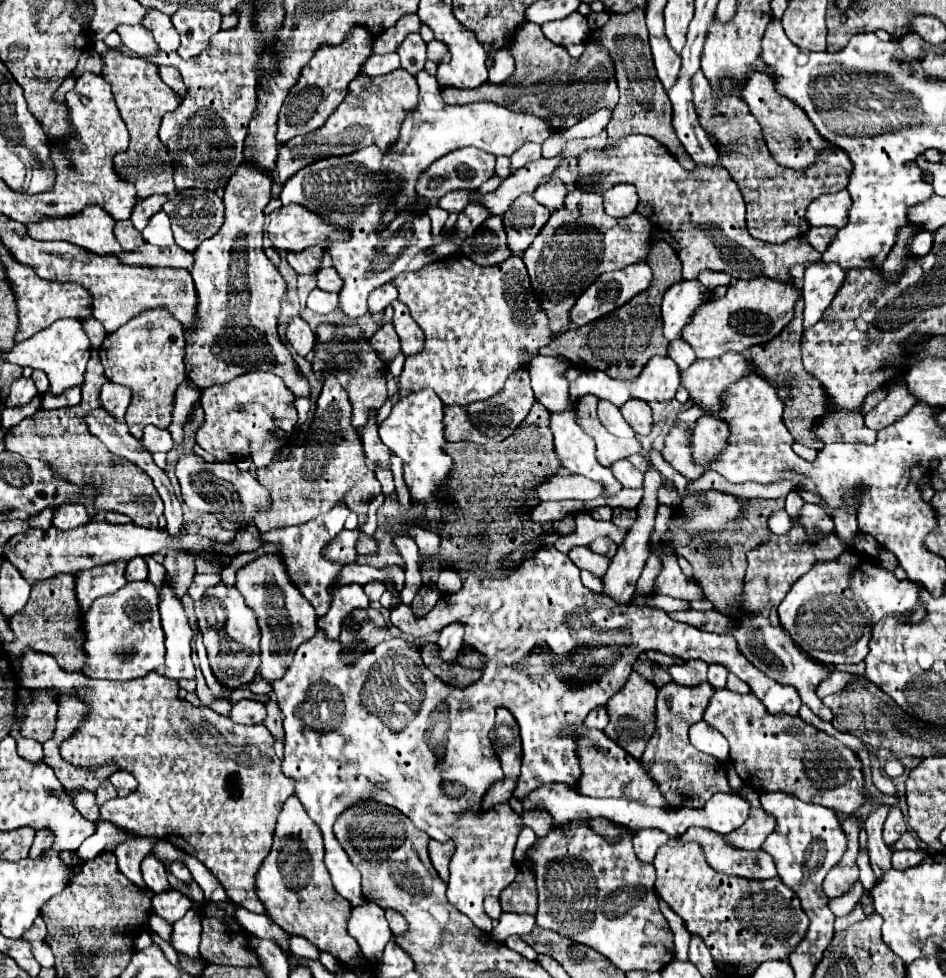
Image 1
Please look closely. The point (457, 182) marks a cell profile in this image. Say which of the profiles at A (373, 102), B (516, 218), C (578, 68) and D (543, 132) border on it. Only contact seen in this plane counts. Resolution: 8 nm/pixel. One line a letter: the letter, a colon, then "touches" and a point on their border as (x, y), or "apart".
A: apart
B: apart
C: apart
D: touches (444, 155)

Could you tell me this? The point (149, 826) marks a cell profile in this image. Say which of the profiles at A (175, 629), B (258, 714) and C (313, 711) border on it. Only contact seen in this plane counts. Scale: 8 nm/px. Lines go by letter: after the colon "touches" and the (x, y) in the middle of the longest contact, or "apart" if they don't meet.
A: touches (169, 678)
B: touches (242, 723)
C: touches (288, 776)

